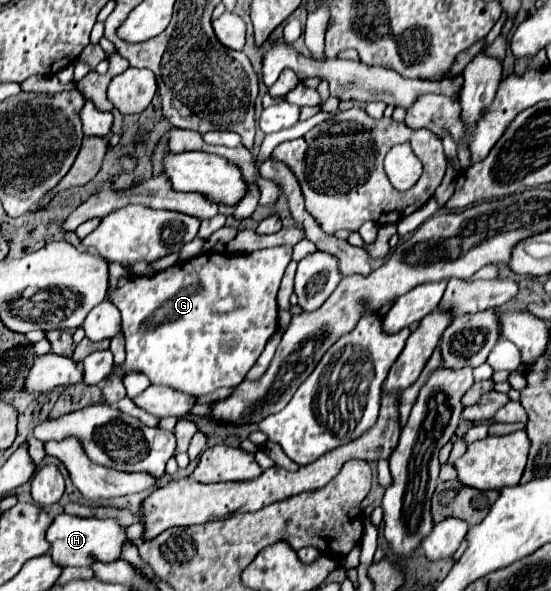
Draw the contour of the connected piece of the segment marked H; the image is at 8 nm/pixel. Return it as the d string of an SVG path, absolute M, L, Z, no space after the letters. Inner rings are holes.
M61 513L53 519L53 523L47 529L47 541L51 545L49 553L55 565L59 567L83 567L91 565L91 559L99 559L103 563L111 563L121 557L121 545L125 541L125 531L115 519L81 519L71 517L67 513Z

